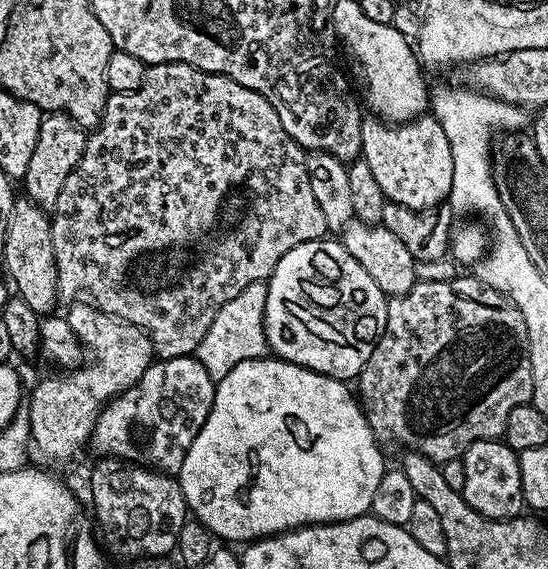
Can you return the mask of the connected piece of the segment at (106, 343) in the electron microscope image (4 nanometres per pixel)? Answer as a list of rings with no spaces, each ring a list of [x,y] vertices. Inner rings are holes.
[[[74,302],[69,305],[70,312],[65,313],[66,321],[70,324],[71,333],[78,336],[94,351],[94,361],[86,369],[78,368],[75,372],[70,372],[61,380],[58,376],[50,376],[47,380],[42,380],[34,388],[34,393],[29,393],[28,413],[30,416],[30,442],[29,461],[42,468],[51,467],[50,464],[70,460],[89,441],[90,431],[94,428],[96,418],[102,412],[102,408],[119,396],[124,390],[128,390],[148,370],[155,359],[154,347],[149,336],[135,324],[130,324],[127,320],[118,320],[115,316],[109,316],[107,312],[102,312],[89,302]]]

